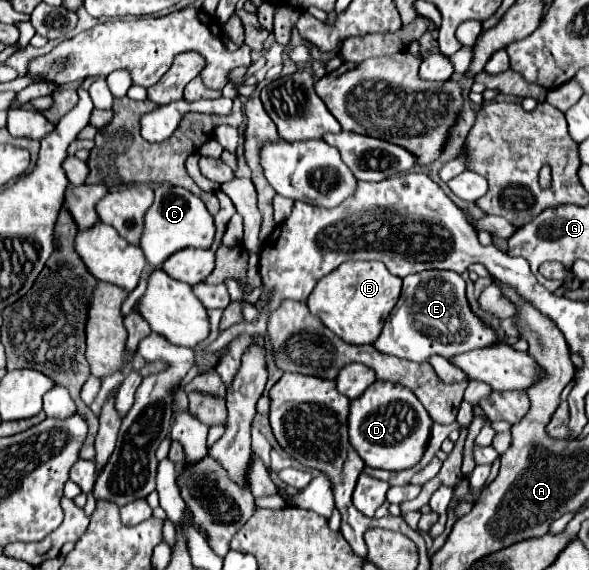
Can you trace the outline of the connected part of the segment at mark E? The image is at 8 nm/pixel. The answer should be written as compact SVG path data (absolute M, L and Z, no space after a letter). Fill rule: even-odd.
M426 270L406 276L400 300L386 318L382 334L372 346L388 356L428 362L428 358L434 354L452 358L466 350L496 344L496 332L470 310L464 286L466 284L460 274L450 270Z

